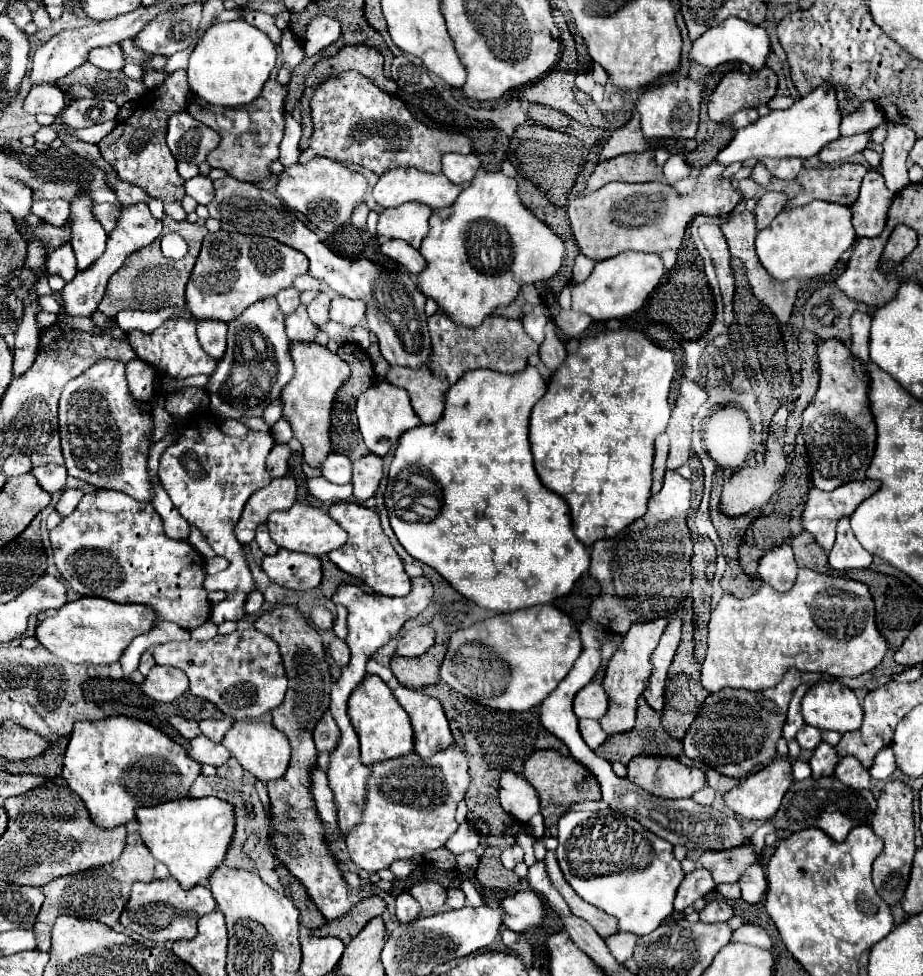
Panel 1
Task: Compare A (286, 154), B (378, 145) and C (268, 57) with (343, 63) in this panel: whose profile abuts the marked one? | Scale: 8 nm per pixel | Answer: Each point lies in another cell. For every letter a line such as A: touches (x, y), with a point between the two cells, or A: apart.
A: touches (300, 136)
B: touches (366, 77)
C: apart

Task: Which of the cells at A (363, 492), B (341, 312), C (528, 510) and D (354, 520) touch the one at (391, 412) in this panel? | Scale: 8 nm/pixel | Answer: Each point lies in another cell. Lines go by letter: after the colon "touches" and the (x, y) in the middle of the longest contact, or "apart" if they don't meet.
A: touches (376, 455)
B: apart
C: touches (401, 434)
D: apart

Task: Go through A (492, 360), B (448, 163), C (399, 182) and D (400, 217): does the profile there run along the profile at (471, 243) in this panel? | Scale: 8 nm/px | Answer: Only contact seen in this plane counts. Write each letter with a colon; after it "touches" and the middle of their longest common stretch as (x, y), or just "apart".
A: touches (462, 324)
B: touches (473, 177)
C: touches (451, 203)
D: touches (428, 229)

